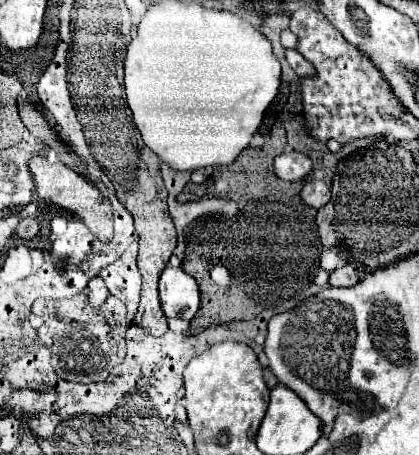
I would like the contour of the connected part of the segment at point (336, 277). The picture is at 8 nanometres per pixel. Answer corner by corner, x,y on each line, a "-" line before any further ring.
350,263
338,267
338,269
334,269
334,271
330,273
330,285
332,285
332,287
350,287
350,285
356,285
358,279
360,279
360,277
358,277
356,269
354,269

